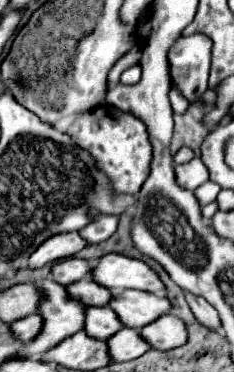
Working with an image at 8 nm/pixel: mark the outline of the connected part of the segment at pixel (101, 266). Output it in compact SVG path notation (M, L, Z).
M118 253L104 255L96 263L92 277L96 283L102 283L104 287L110 287L112 291L140 289L140 291L150 291L156 295L166 295L166 287L152 267L148 267L140 259L132 259Z

